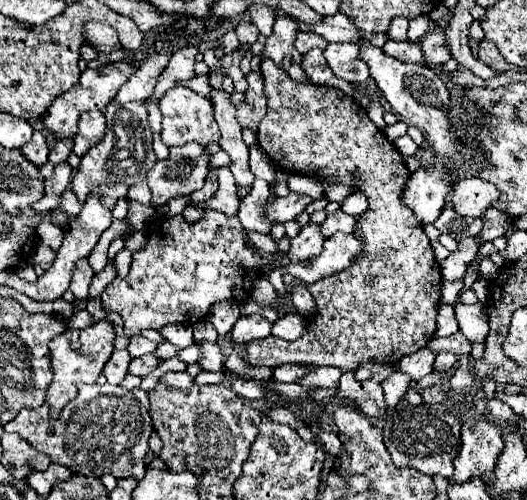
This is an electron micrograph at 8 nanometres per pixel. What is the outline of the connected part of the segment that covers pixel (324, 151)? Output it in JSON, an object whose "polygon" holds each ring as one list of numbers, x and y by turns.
{"polygon":[[271,59,261,61,261,75,265,81,263,89,267,97,267,115,257,129,257,143,261,151,279,171,343,183,365,193,369,207,355,225,355,237,363,243,363,251,341,273,307,285,315,297,317,309,311,315,311,323,309,317,305,317,307,327,303,335,295,341,285,341,273,335,251,341,247,343,247,363,253,367,271,369,287,363,313,367,331,365,353,373,369,361,397,365,403,355,419,351,433,339,437,329,435,315,441,299,441,271,439,263,435,261,429,237,423,231,423,223,403,203,403,191,411,171,407,169,403,155,385,137,385,133,377,129,377,125,367,117,367,111,351,95,327,85,321,87,313,83,299,83,283,69,279,69]]}

